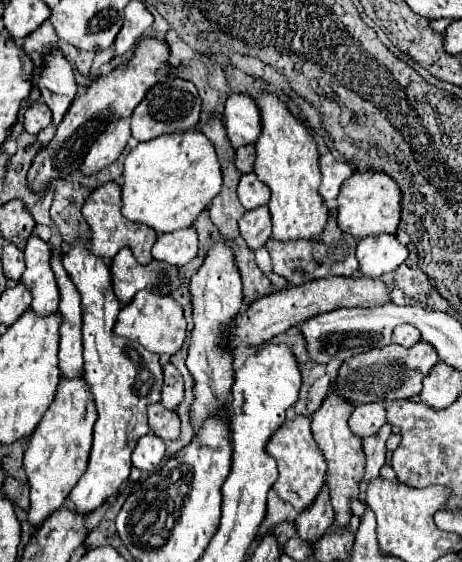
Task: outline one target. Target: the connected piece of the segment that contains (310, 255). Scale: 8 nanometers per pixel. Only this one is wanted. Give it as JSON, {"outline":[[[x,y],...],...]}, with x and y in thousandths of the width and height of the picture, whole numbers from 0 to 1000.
{"outline":[[[714,379],[710,400],[701,407],[701,415],[693,418],[693,425],[684,425],[684,429],[641,429],[641,432],[602,432],[593,425],[580,425],[576,443],[589,454],[593,486],[613,491],[626,504],[628,472],[636,472],[636,464],[645,464],[645,472],[654,472],[654,486],[658,486],[662,496],[693,496],[693,493],[714,493],[714,489],[762,493],[775,482],[775,468],[771,468],[771,457],[766,457],[771,425],[732,407],[723,379]]]}

